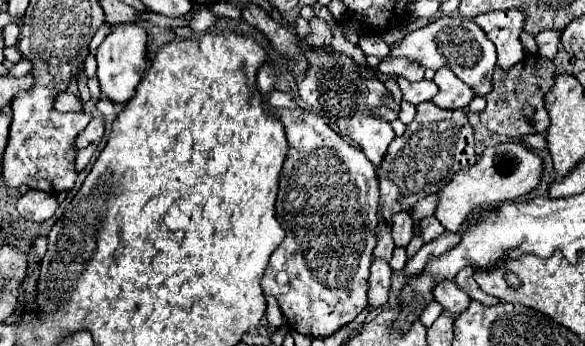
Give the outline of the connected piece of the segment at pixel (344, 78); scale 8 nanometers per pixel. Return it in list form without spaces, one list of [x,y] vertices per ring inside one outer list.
[[[304,47],[304,55],[308,55],[308,75],[304,75],[300,83],[296,83],[300,99],[310,111],[318,113],[338,135],[344,135],[356,145],[360,145],[366,157],[378,167],[384,159],[390,141],[396,135],[386,119],[374,117],[372,109],[382,107],[382,99],[392,99],[392,93],[378,79],[378,73],[374,69],[368,67],[372,77],[366,79],[360,73],[360,65],[352,63],[352,59],[346,59],[344,55],[332,55],[332,51],[324,49],[312,51],[312,47]]]

